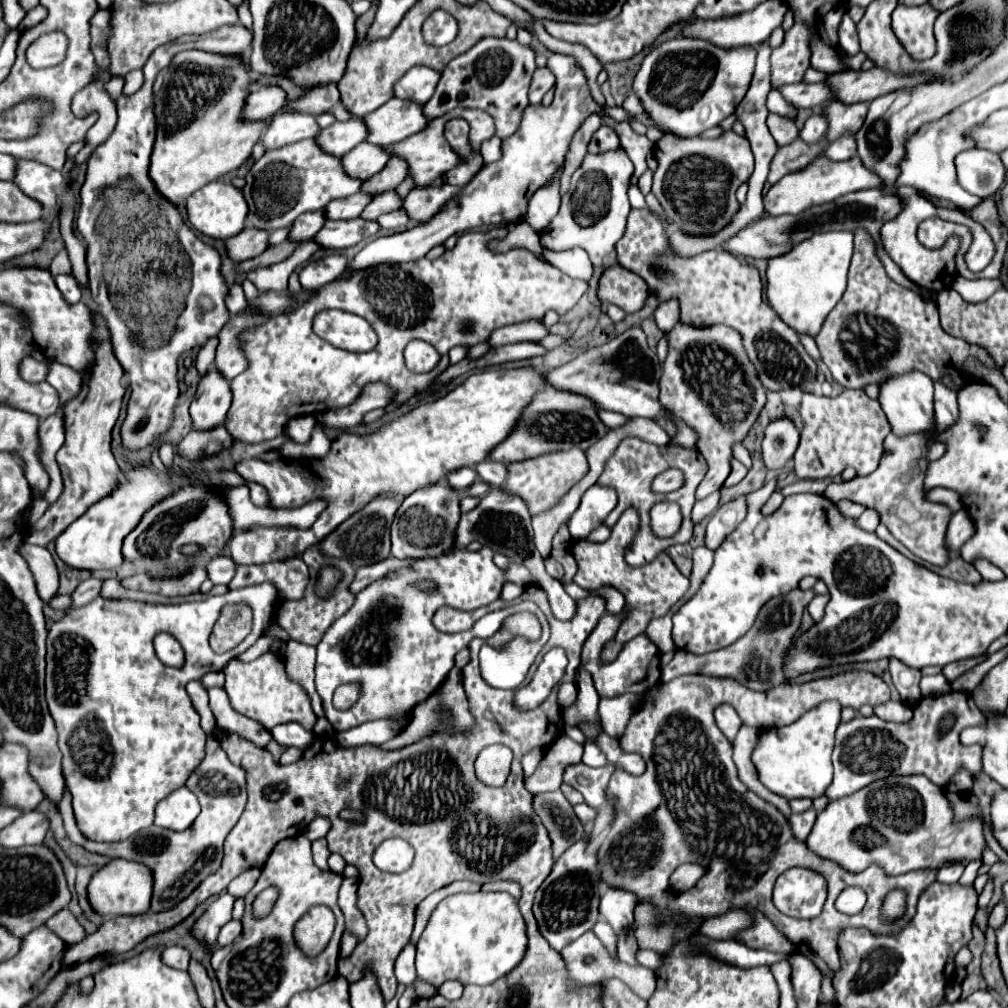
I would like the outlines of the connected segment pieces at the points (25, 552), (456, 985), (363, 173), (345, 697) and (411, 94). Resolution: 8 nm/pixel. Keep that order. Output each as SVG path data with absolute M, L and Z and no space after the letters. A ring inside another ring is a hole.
M24 543L20 549L22 557L28 559L28 565L36 579L37 593L40 597L54 597L58 591L58 567L54 563L52 553L46 547Z
M446 981L446 983L442 983L442 985L438 987L438 993L440 993L442 997L450 999L450 1001L458 999L458 997L462 995L462 991L464 991L464 985L462 985L460 981Z
M362 143L362 145L356 145L352 151L348 151L340 161L342 161L344 173L348 173L350 177L366 181L368 177L372 177L380 169L384 169L388 159L390 157L382 147Z
M354 683L339 686L335 691L336 707L341 710L347 710L358 701L360 691L358 685Z
M424 67L410 69L394 85L394 97L410 99L410 101L422 105L428 101L428 97L432 97L438 79L440 79L440 73L436 73L434 69L424 69Z

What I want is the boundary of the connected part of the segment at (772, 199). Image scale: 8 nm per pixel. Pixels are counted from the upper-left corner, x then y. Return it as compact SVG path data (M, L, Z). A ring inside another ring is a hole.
M820 155L818 161L812 161L812 165L808 165L808 169L802 169L800 173L790 173L788 177L772 185L770 191L764 195L764 211L768 215L796 215L814 205L828 203L830 199L836 199L844 193L852 193L856 189L874 189L874 187L880 187L880 179L868 173L868 169L860 165L858 157L842 163L832 163L832 161L824 161L824 157Z

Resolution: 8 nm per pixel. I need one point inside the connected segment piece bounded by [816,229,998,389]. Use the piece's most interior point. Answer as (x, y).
(879, 329)

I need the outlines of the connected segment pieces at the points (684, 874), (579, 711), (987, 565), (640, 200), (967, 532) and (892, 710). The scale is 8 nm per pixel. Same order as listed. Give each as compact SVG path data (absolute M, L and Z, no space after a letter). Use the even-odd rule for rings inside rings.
M684 863L672 873L670 887L674 891L678 891L678 893L684 893L684 891L692 889L704 873L706 873L706 869L702 865L698 865L698 863Z
M580 667L575 682L578 687L578 699L568 709L564 709L564 723L570 727L580 727L582 723L600 725L598 695L594 689L592 675Z
M984 559L974 561L974 567L976 567L976 571L978 571L986 581L1002 581L1002 579L1006 579L1006 575L1002 573L1002 569L998 569L996 565L992 565L990 561L984 561Z
M630 185L628 197L630 197L630 205L632 205L634 209L648 209L648 205L646 205L646 201L644 201L644 195L640 195L640 191L638 191L636 185Z
M964 509L956 511L946 529L946 547L950 551L960 551L960 547L968 541L968 537L972 537L972 533L974 529L968 513L964 513Z
M888 701L874 707L874 715L878 715L884 721L894 721L894 723L908 723L913 717L913 708L909 705L904 705L902 701Z

